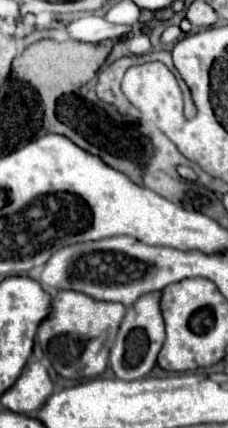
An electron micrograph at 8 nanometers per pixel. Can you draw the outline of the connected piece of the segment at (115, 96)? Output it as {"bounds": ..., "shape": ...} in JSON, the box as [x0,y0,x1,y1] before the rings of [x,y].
{"bounds":[97,51,177,117],"shape":[[[153,51],[153,53],[147,53],[147,55],[133,55],[133,57],[121,57],[117,59],[115,63],[111,63],[97,79],[97,95],[115,105],[121,113],[127,113],[127,115],[133,115],[137,117],[137,109],[127,101],[127,97],[121,93],[121,79],[125,75],[125,71],[131,67],[131,65],[139,65],[139,63],[147,63],[147,61],[161,61],[165,63],[175,75],[177,75],[177,69],[173,67],[173,61],[171,61],[171,53],[169,51]]]}

